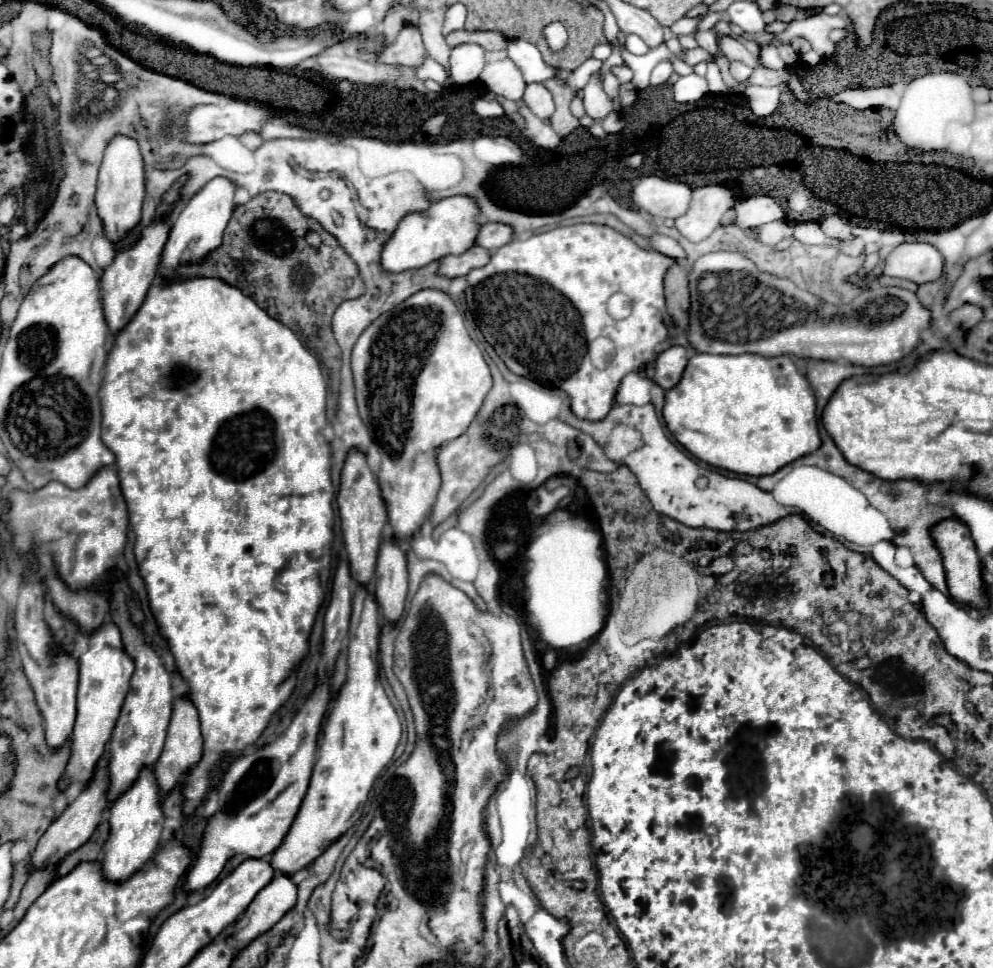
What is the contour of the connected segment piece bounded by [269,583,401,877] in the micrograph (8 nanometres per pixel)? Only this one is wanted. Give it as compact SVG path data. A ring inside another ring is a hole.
M357 583L349 625L347 681L341 687L339 697L333 701L333 707L325 721L309 791L285 841L271 855L269 863L275 873L287 877L295 875L303 867L311 865L319 855L327 851L333 841L337 841L355 825L355 821L361 817L373 781L393 759L393 753L401 741L399 717L379 681L379 619L381 611L375 595L369 587Z

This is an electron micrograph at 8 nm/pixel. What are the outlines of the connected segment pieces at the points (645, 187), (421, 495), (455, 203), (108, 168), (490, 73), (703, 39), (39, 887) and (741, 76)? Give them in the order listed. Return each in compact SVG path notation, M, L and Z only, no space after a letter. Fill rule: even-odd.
M643 177L633 183L633 203L659 219L677 219L689 211L691 187L661 177Z
M423 289L373 321L355 343L351 369L359 415L369 427L373 441L387 453L381 455L379 485L383 499L387 501L393 535L403 539L421 529L425 517L429 515L441 485L437 451L445 441L463 435L479 413L487 393L493 387L491 369L483 359L481 349L469 337L463 315L451 297L441 289Z
M455 195L445 197L435 203L431 203L425 211L407 213L389 241L383 245L381 251L381 267L387 273L403 273L409 269L421 269L433 261L439 261L447 255L461 255L467 249L475 245L477 233L479 233L479 205L473 197L467 195Z
M117 133L109 139L105 147L103 163L99 167L99 189L95 197L95 205L109 241L119 241L127 231L131 231L139 223L143 197L145 197L145 169L139 143L133 137Z
M509 57L487 63L483 67L479 79L493 93L497 93L505 99L511 99L511 101L523 99L523 93L525 93L525 87L527 87L527 83L523 79L523 73L519 71L519 67Z
M699 31L695 35L695 39L697 39L699 47L703 47L705 51L709 51L711 55L717 55L719 53L719 49L717 49L717 37L715 37L713 31Z
M33 871L33 875L29 877L27 885L25 885L23 891L21 891L21 899L19 899L17 907L13 909L15 921L21 921L21 919L23 919L23 915L25 915L27 909L31 907L31 903L47 889L47 885L51 883L53 875L55 875L55 871Z
M731 61L729 71L731 71L733 79L737 79L737 81L747 81L751 77L751 73L753 73L753 69L747 67L747 65L743 65L741 61Z

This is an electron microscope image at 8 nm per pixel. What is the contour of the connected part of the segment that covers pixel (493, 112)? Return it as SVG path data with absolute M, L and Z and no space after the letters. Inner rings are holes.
M475 99L473 107L479 117L503 117L505 115L501 103L495 99Z

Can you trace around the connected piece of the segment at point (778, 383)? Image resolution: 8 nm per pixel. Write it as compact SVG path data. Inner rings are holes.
M693 355L681 385L667 391L663 419L691 455L743 475L771 475L821 447L815 393L789 355Z

